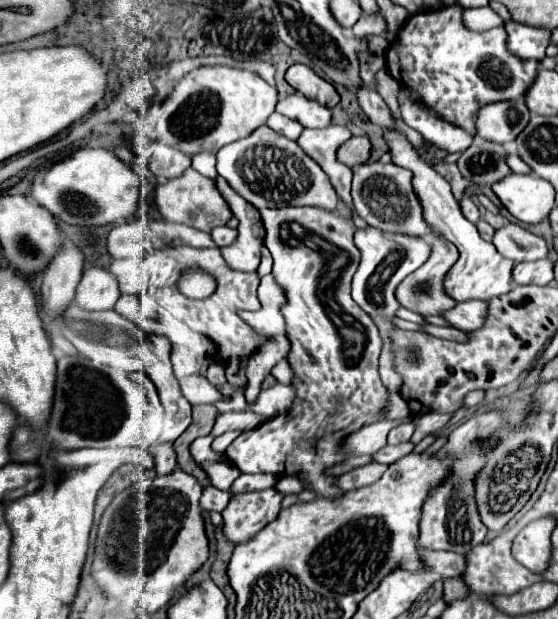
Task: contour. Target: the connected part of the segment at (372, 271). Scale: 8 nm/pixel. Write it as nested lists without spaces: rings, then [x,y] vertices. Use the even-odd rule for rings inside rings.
[[[374,227],[356,229],[354,243],[360,249],[362,259],[360,259],[360,267],[358,267],[354,281],[352,281],[352,299],[374,319],[374,323],[380,329],[382,351],[380,351],[378,371],[380,371],[382,383],[388,387],[388,391],[400,393],[404,381],[400,379],[400,373],[396,373],[396,369],[392,365],[392,339],[390,339],[390,333],[396,329],[392,319],[396,319],[396,311],[400,309],[400,301],[396,299],[394,291],[408,273],[418,269],[428,259],[430,243],[424,239],[416,239],[416,237],[392,235],[386,231],[378,231]]]

